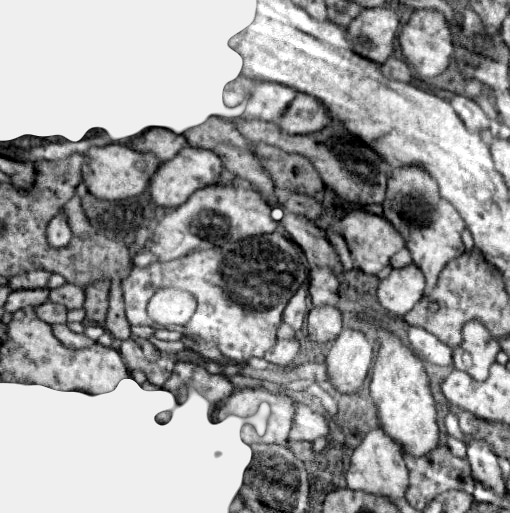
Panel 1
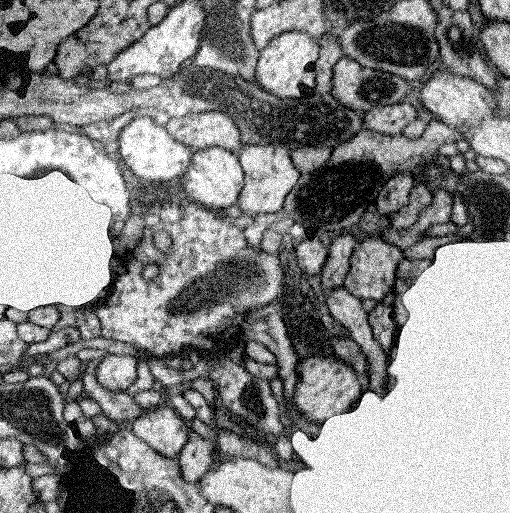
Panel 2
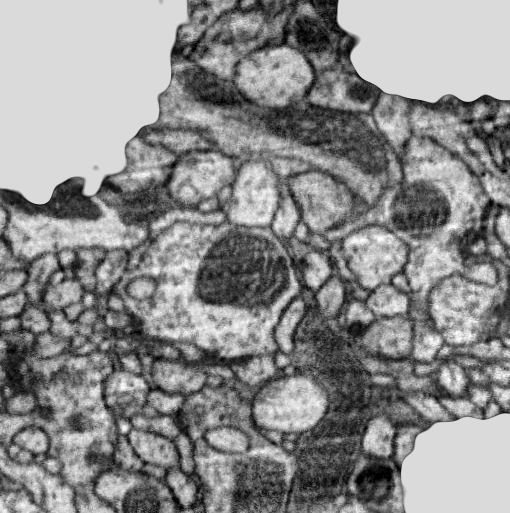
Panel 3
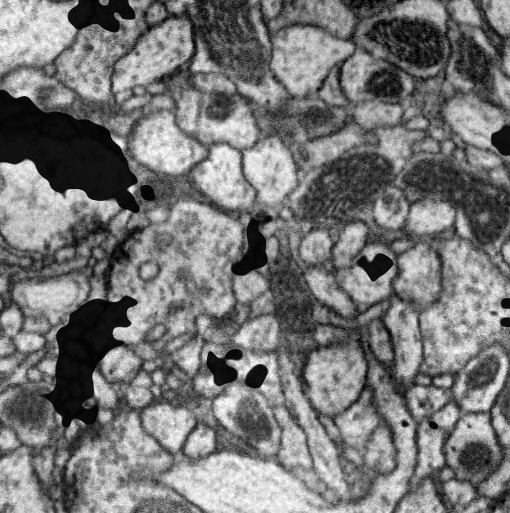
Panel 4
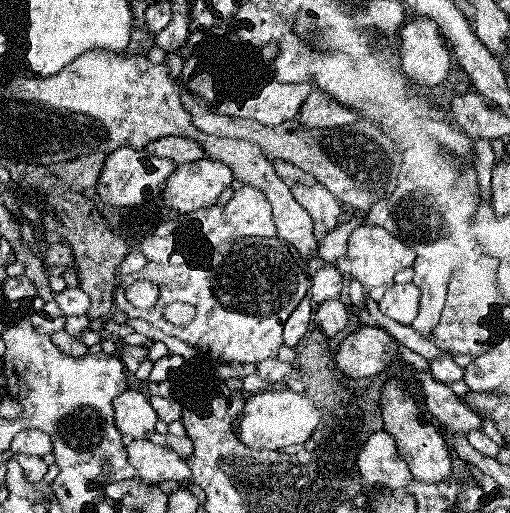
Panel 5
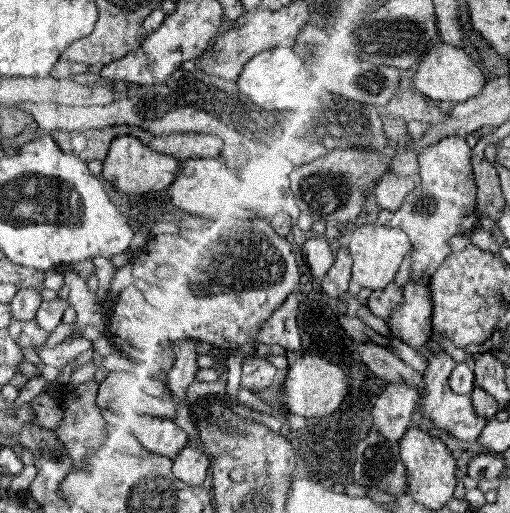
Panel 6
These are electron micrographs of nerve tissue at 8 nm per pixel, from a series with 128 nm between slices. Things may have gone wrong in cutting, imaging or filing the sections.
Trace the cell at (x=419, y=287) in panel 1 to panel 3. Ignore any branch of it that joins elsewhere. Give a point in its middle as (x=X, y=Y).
(x=386, y=301)

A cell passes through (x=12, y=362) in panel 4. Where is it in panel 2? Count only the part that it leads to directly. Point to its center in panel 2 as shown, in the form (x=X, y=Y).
(x=69, y=336)

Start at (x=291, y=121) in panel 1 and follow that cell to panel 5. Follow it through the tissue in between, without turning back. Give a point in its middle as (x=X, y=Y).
(x=322, y=111)

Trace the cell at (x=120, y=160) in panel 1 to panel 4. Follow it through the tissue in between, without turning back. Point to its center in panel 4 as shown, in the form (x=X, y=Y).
(x=157, y=143)

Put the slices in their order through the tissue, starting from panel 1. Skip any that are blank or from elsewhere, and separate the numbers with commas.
1, 5, 3, 6, 2, 4

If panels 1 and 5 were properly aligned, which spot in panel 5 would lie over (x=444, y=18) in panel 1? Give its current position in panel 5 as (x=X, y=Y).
(x=439, y=11)

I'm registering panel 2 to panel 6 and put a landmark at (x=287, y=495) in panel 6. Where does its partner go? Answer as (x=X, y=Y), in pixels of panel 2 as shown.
(x=282, y=504)

